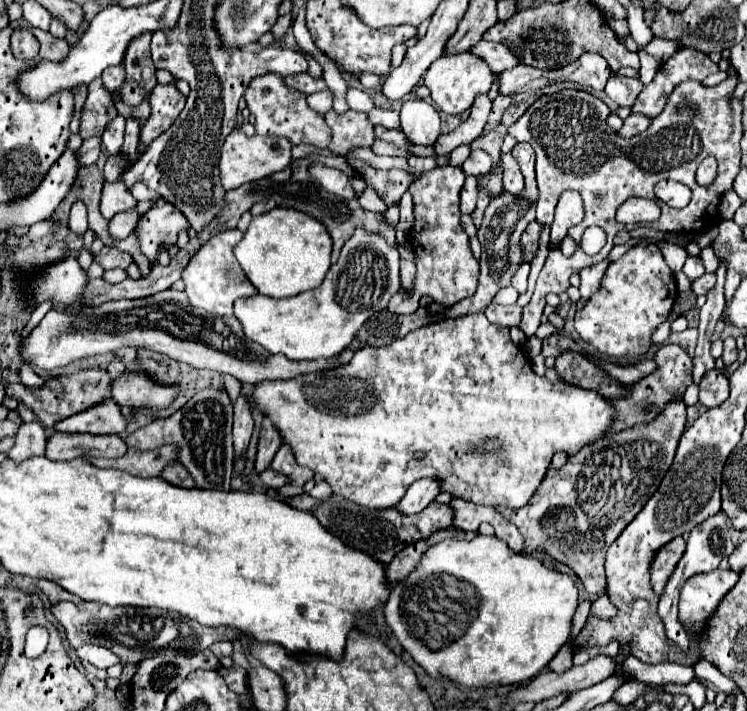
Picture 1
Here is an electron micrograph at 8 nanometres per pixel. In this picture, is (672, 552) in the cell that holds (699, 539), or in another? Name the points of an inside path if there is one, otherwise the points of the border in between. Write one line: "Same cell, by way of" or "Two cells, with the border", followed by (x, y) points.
Two cells, with the border (660, 594), (663, 592), (663, 587), (668, 578), (673, 574), (676, 564), (682, 558), (687, 542)

